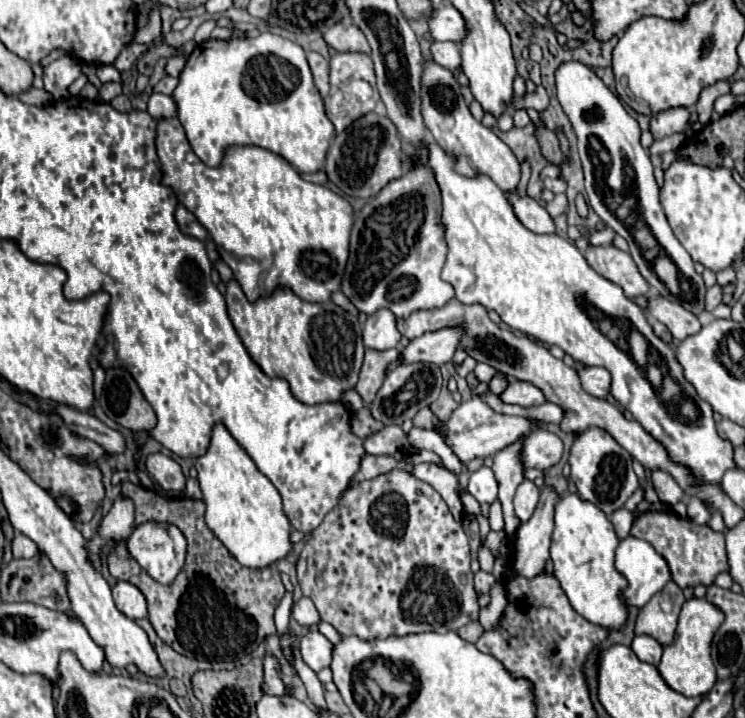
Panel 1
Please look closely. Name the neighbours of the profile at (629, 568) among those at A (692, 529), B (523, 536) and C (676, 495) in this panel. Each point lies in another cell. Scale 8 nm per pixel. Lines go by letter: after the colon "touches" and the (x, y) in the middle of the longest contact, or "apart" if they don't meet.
A: touches (655, 551)
B: apart
C: apart

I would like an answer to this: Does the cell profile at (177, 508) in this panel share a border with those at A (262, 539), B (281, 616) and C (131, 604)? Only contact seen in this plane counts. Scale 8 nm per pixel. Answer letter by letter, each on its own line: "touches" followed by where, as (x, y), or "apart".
A: touches (225, 546)
B: touches (274, 613)
C: touches (139, 591)

